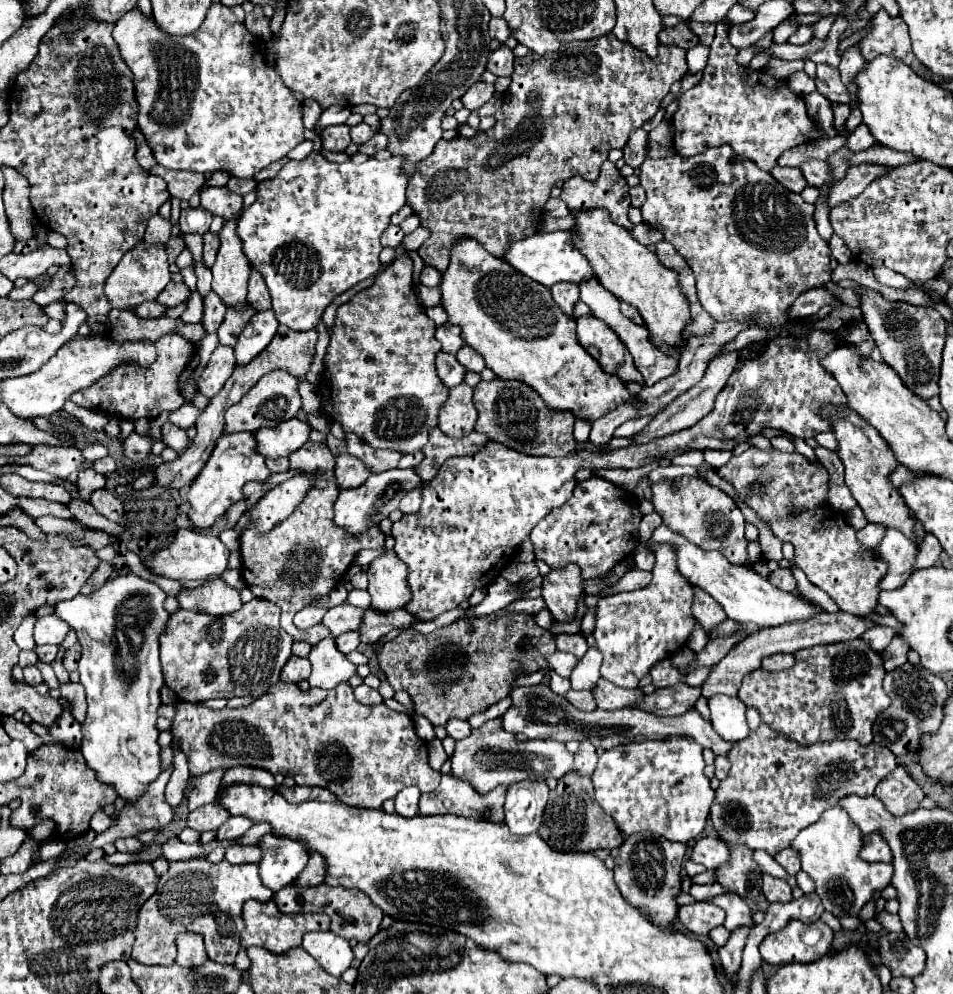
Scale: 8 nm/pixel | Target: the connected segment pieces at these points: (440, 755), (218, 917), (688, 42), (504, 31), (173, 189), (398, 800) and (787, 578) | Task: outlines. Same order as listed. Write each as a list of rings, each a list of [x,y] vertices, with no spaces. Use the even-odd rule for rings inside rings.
[[[439,739],[431,741],[431,743],[429,743],[429,765],[431,765],[435,771],[439,771],[445,761],[447,761],[447,753],[445,753],[441,741],[439,741]]]
[[[207,859],[169,863],[169,871],[157,881],[157,891],[139,909],[131,959],[141,965],[171,965],[177,955],[175,937],[191,931],[203,935],[211,961],[233,965],[241,949],[239,935],[245,929],[241,917],[243,903],[249,899],[269,901],[271,897],[271,891],[261,883],[257,865],[231,865],[225,859],[221,863]]]
[[[679,23],[675,27],[667,27],[659,33],[659,43],[663,45],[677,45],[683,49],[691,49],[699,43],[699,39],[695,39],[695,33],[687,27],[687,23]]]
[[[491,19],[489,21],[489,35],[493,39],[497,39],[499,43],[505,43],[509,37],[509,27],[507,27],[505,19]]]
[[[155,165],[149,169],[149,173],[163,177],[167,181],[171,197],[179,197],[181,201],[191,199],[191,195],[199,193],[201,185],[205,183],[205,175],[195,173],[195,171],[173,171],[173,169]]]
[[[405,787],[403,791],[399,791],[399,795],[395,797],[395,811],[403,817],[413,817],[419,807],[419,797],[421,791],[417,787]]]
[[[779,567],[777,571],[773,571],[769,575],[769,581],[771,581],[771,585],[775,585],[775,587],[779,587],[783,591],[795,591],[797,589],[797,583],[795,583],[795,577],[793,577],[791,569]]]

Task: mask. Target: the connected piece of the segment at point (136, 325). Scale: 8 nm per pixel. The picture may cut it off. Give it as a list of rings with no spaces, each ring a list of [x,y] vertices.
[[[113,309],[109,313],[109,321],[113,323],[113,337],[117,341],[123,341],[123,339],[155,341],[165,333],[177,333],[177,335],[183,333],[187,341],[195,343],[205,335],[205,329],[201,323],[189,325],[189,323],[183,323],[181,319],[167,319],[167,317],[141,319],[133,311],[127,311],[127,309]]]

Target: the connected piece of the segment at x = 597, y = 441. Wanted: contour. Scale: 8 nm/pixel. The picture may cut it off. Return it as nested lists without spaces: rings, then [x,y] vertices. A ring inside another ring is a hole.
[[[623,407],[623,411],[615,411],[615,415],[605,415],[603,419],[599,419],[591,425],[589,441],[597,447],[605,445],[613,437],[613,431],[629,419],[635,419],[635,411],[631,411],[631,407]]]

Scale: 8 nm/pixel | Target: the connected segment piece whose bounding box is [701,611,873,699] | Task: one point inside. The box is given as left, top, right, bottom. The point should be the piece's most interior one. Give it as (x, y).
(726, 676)

